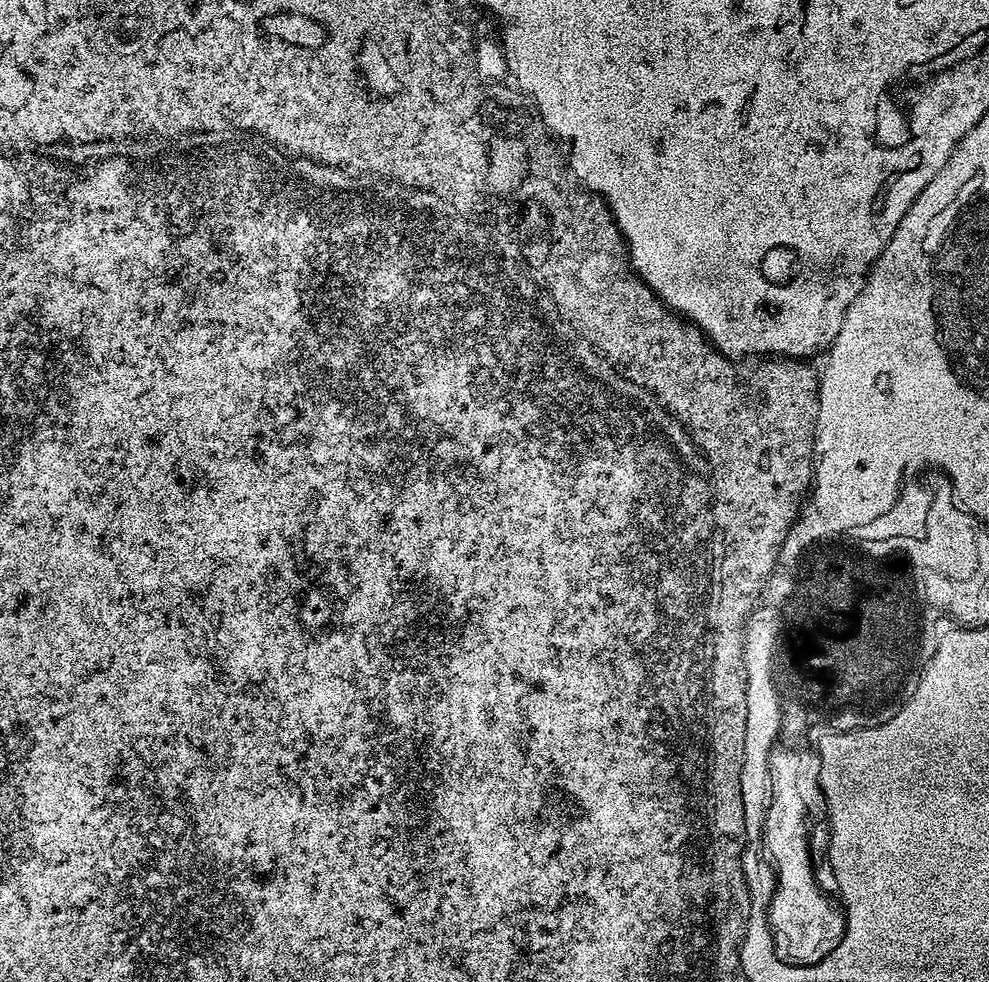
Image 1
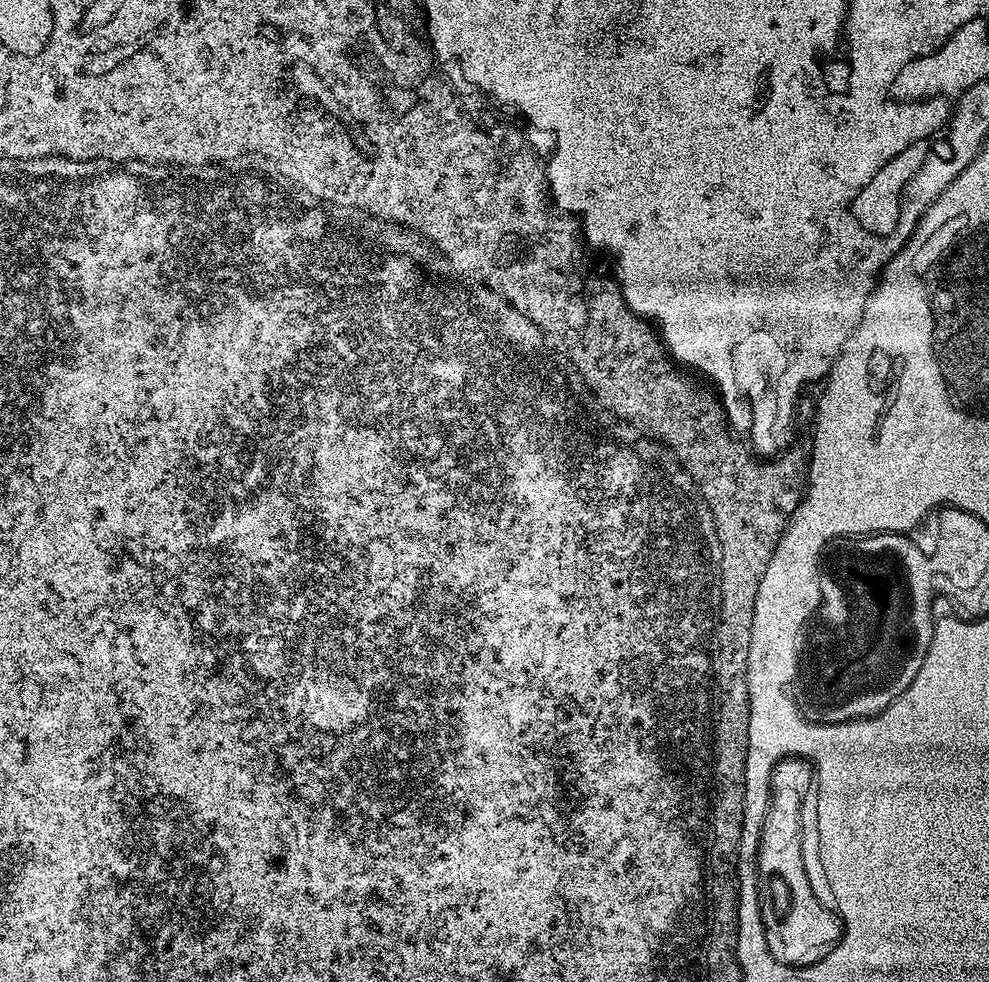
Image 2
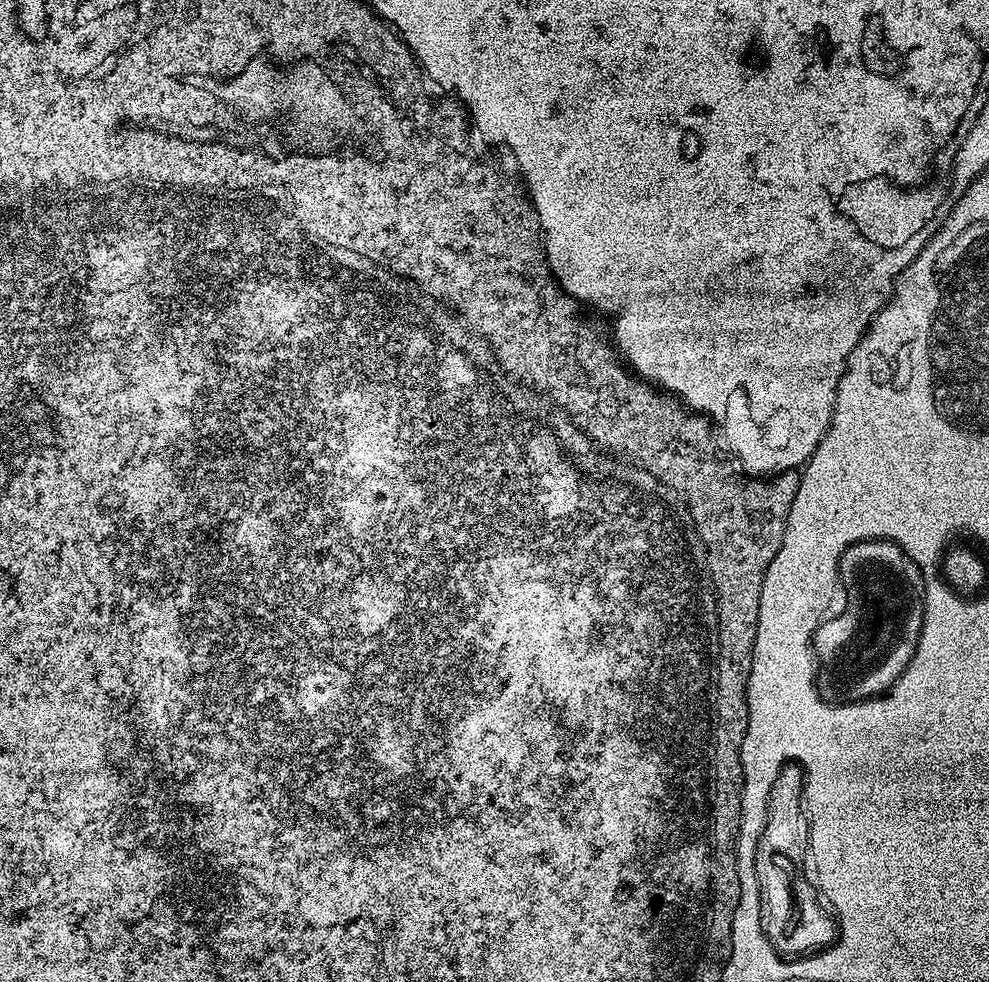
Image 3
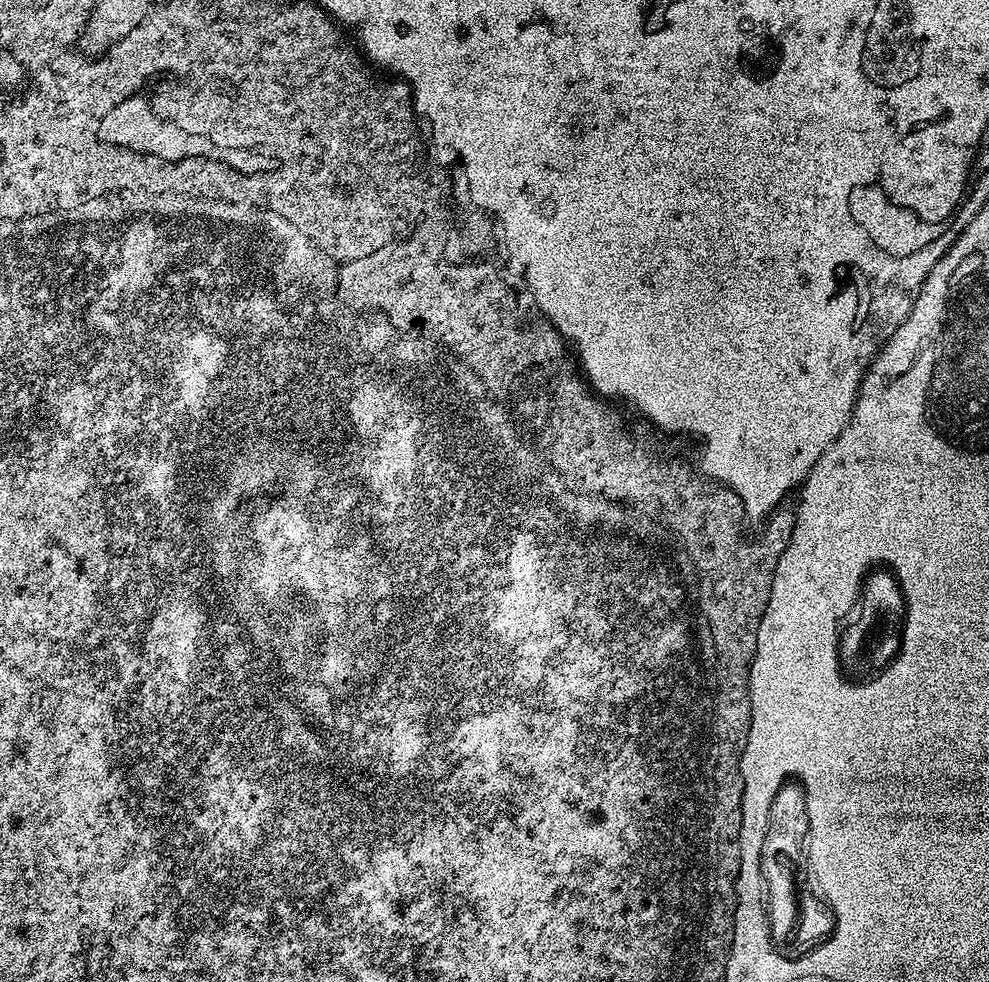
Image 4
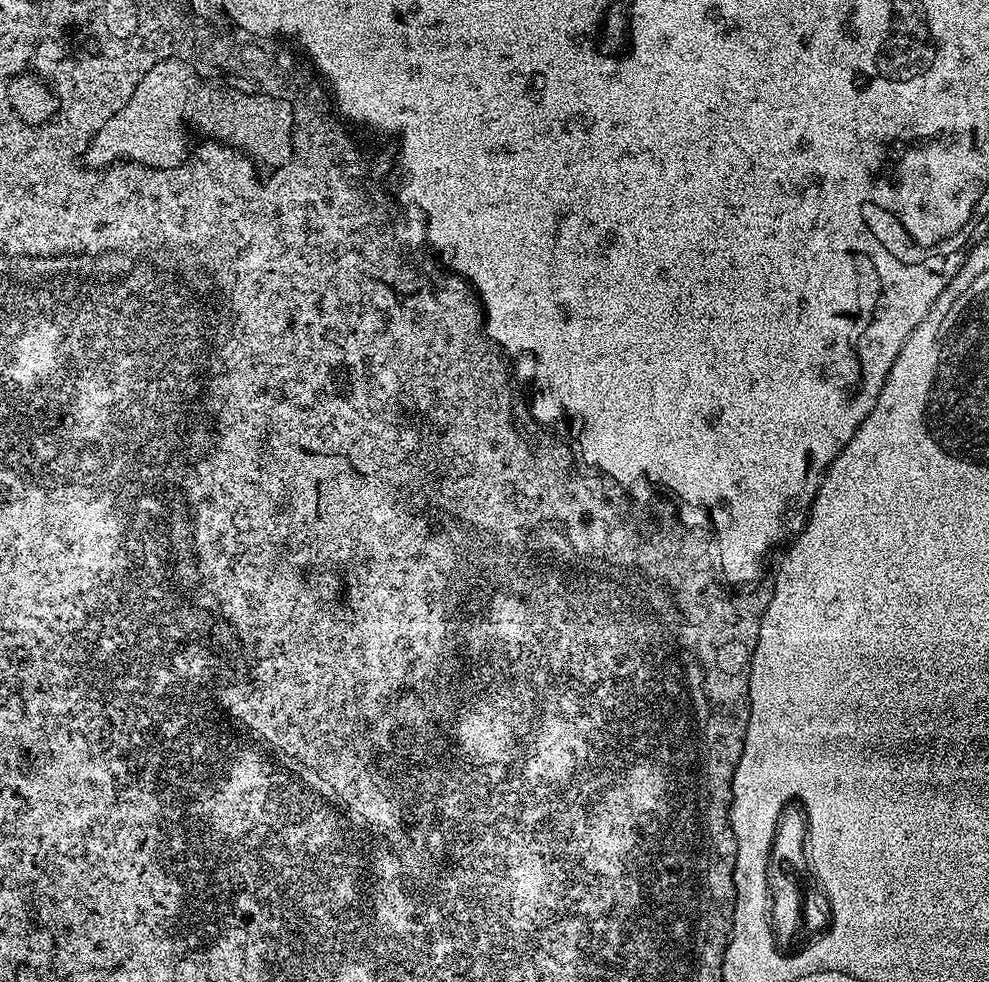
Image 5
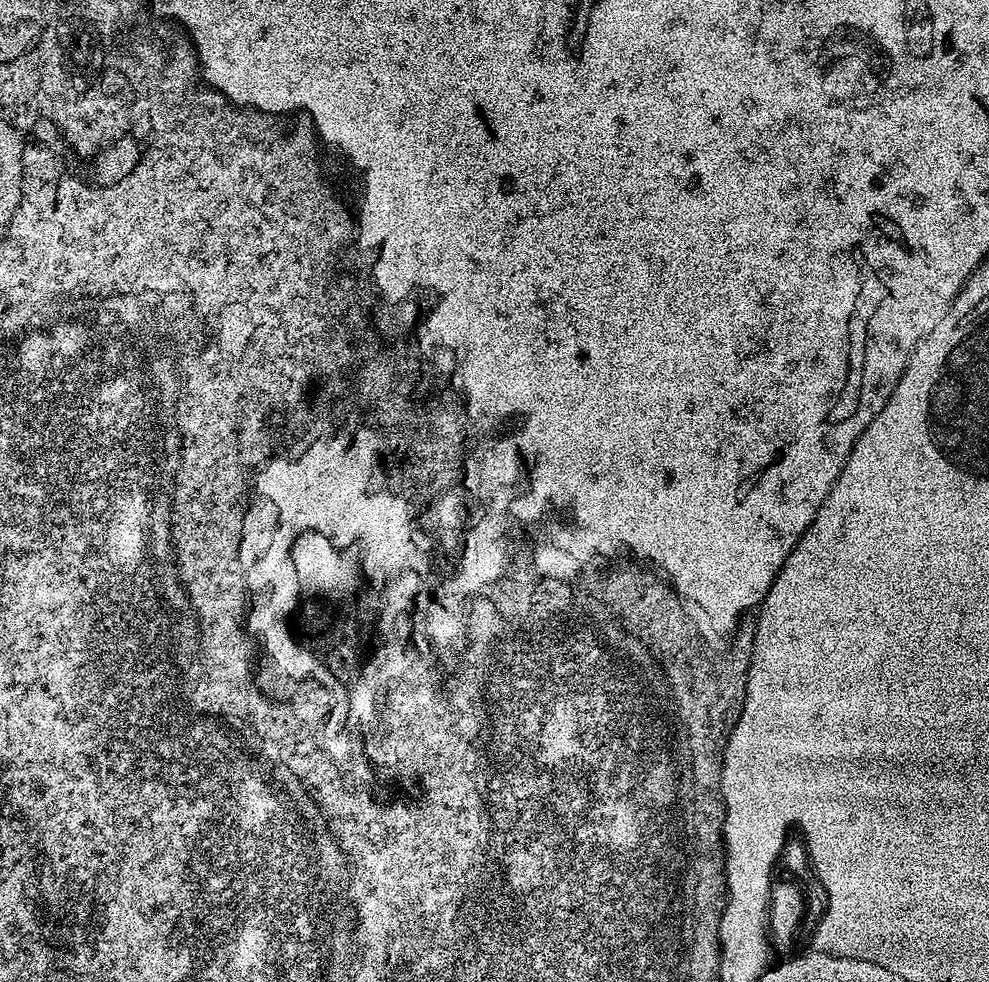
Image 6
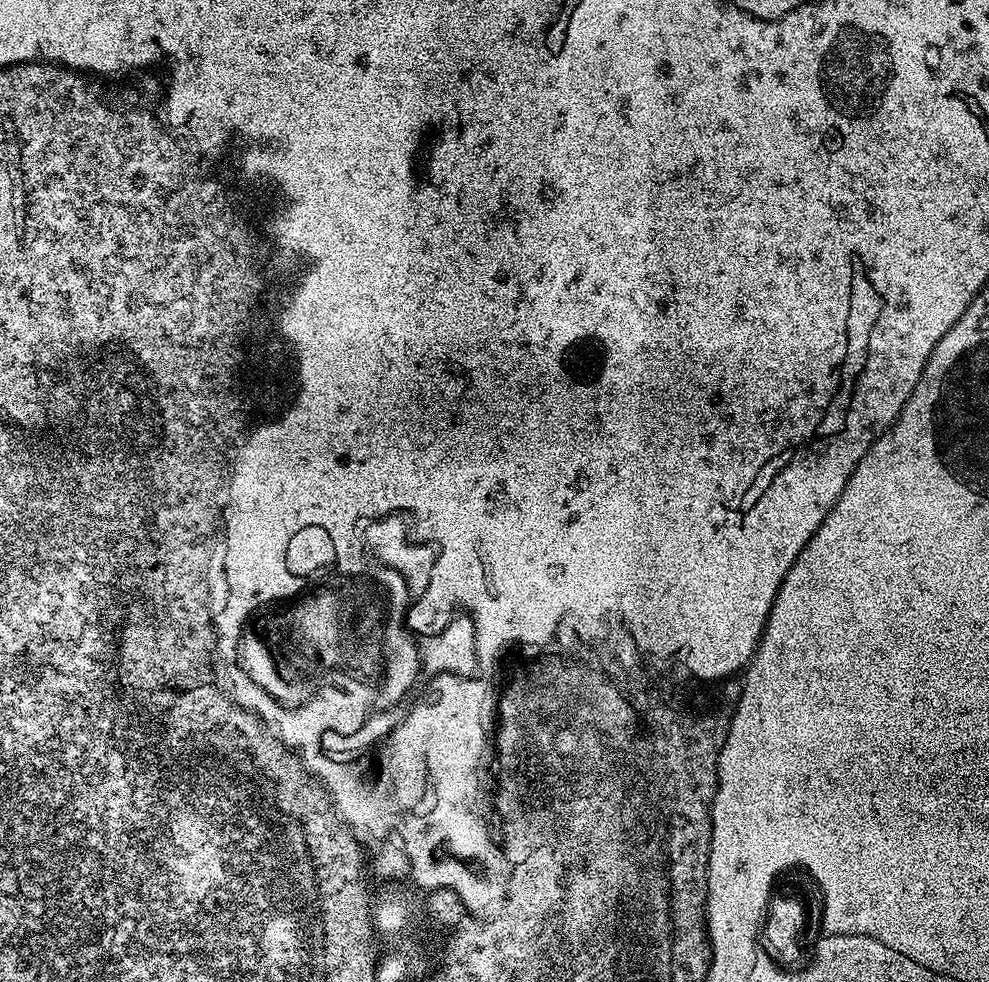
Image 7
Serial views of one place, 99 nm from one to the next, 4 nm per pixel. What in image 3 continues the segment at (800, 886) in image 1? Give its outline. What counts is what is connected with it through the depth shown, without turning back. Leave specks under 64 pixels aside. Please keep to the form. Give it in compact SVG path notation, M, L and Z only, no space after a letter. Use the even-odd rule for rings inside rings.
M789 762L781 768L774 786L770 786L768 813L764 819L764 829L760 841L756 843L756 877L760 887L760 920L764 923L764 932L768 935L773 949L785 958L799 958L815 954L831 945L838 935L833 917L824 913L808 876L804 873L804 855L810 852L810 829L804 798L804 770Z

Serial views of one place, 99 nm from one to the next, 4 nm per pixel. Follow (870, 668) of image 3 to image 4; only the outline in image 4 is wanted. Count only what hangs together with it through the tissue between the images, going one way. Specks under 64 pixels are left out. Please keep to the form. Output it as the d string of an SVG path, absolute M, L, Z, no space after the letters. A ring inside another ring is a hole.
M875 575L864 587L864 608L860 623L844 642L845 659L853 667L874 667L878 672L890 663L900 649L900 635L904 633L904 591L900 582L889 575Z

